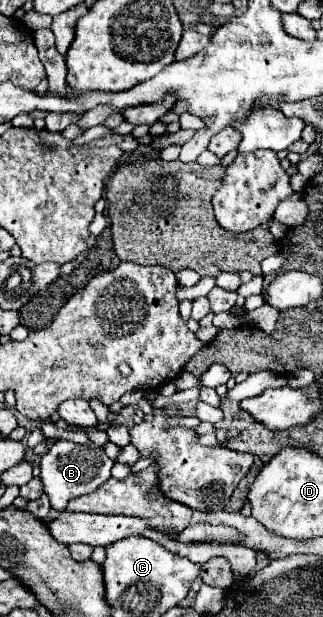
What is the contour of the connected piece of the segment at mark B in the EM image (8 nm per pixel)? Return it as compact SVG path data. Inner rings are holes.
M55 441L55 445L41 457L41 481L47 497L51 499L51 507L57 511L63 511L67 501L85 495L89 491L95 491L101 483L105 483L111 477L113 461L105 455L105 451L93 443L79 445L71 441Z

